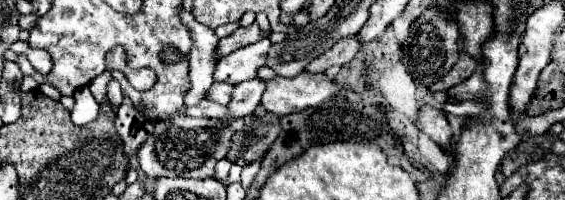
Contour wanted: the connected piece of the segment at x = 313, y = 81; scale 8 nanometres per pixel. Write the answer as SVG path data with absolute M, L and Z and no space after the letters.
M302 71L292 79L276 77L266 81L266 89L262 93L262 107L282 117L282 115L290 115L294 111L302 111L306 107L318 105L338 93L346 95L348 91L340 89L324 73Z

